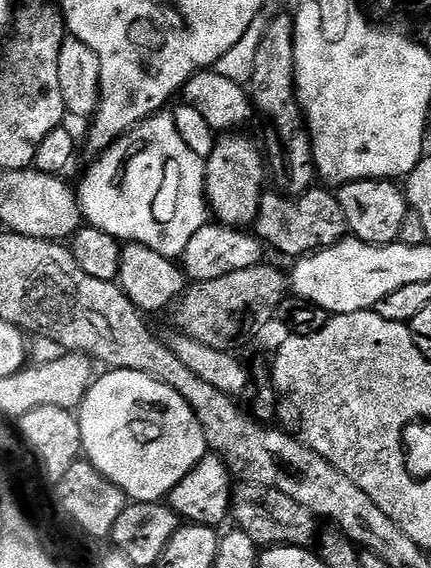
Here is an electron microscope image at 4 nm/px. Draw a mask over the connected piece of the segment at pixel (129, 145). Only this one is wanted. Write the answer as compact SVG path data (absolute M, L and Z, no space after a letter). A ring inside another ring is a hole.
M168 115L164 121L154 121L151 117L139 121L117 143L101 150L99 157L102 158L87 171L82 190L79 188L76 193L83 218L95 229L122 243L143 245L171 259L181 258L184 247L188 247L188 239L208 224L208 206L204 196L206 169L203 158L192 155L184 139L180 139L173 116Z

